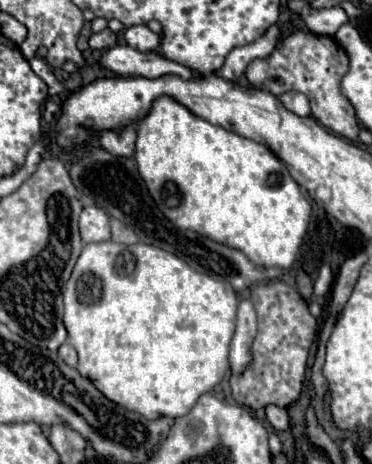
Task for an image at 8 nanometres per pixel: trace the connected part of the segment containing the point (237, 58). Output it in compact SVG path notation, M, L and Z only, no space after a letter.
M273 26L273 28L269 28L269 32L265 32L265 36L261 36L261 40L255 40L253 44L235 48L227 56L223 68L219 72L215 72L215 74L225 78L225 80L237 80L245 72L245 68L247 68L247 64L251 60L261 58L261 56L269 56L269 52L275 48L277 40L279 40L279 28Z

